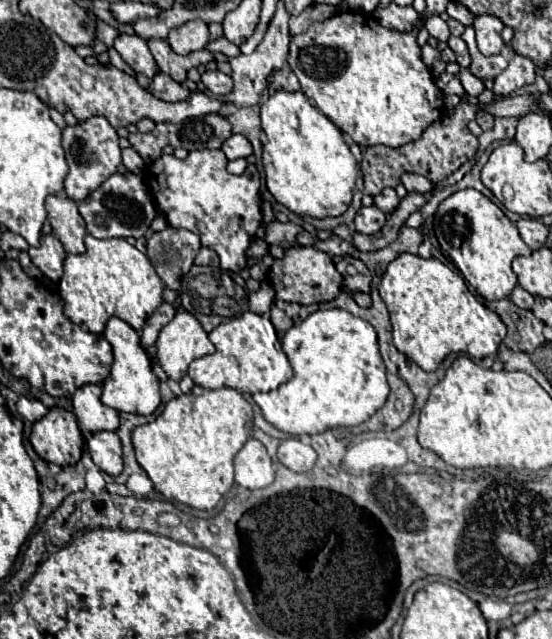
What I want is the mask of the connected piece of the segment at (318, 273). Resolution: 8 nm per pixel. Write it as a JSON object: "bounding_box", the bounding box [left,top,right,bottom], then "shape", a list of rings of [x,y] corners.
{"bounding_box":[270,246,344,304],"shape":[[[292,246],[286,250],[286,256],[282,260],[274,260],[270,268],[270,282],[276,290],[276,298],[284,302],[296,302],[296,304],[316,304],[316,302],[330,302],[338,298],[344,286],[342,274],[336,270],[332,258],[314,248],[314,246]]]}

